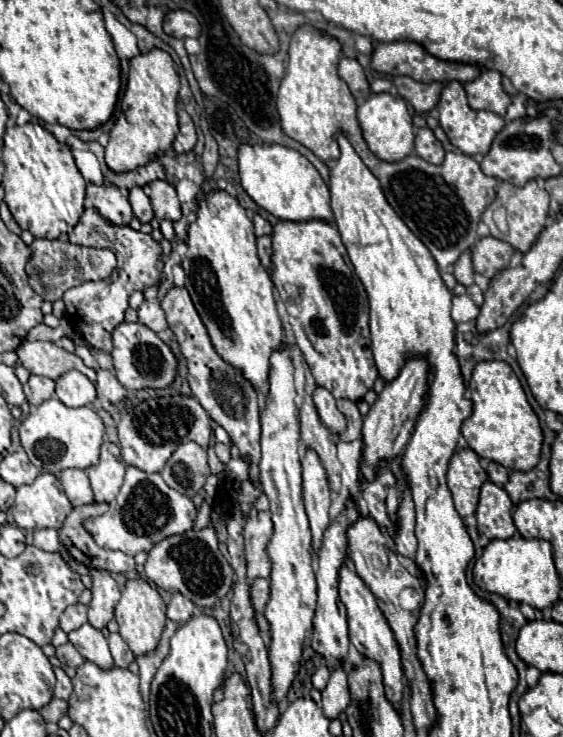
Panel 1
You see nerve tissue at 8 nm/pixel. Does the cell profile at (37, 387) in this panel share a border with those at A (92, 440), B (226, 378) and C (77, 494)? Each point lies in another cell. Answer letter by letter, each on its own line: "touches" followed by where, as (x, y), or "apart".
A: touches (43, 401)
B: apart
C: apart

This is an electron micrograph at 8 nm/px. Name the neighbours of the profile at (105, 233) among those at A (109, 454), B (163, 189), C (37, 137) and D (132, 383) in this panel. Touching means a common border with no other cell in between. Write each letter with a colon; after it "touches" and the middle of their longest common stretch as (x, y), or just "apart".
A: apart
B: apart
C: touches (79, 219)
D: touches (112, 336)

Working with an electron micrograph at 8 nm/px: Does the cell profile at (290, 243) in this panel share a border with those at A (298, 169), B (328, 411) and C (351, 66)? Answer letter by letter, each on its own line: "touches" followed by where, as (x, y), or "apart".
A: touches (307, 221)
B: touches (327, 391)
C: apart

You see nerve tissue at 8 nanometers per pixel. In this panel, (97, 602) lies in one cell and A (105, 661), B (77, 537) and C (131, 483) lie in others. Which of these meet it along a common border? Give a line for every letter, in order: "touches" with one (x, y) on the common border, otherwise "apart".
A: touches (93, 626)
B: touches (102, 569)
C: apart

